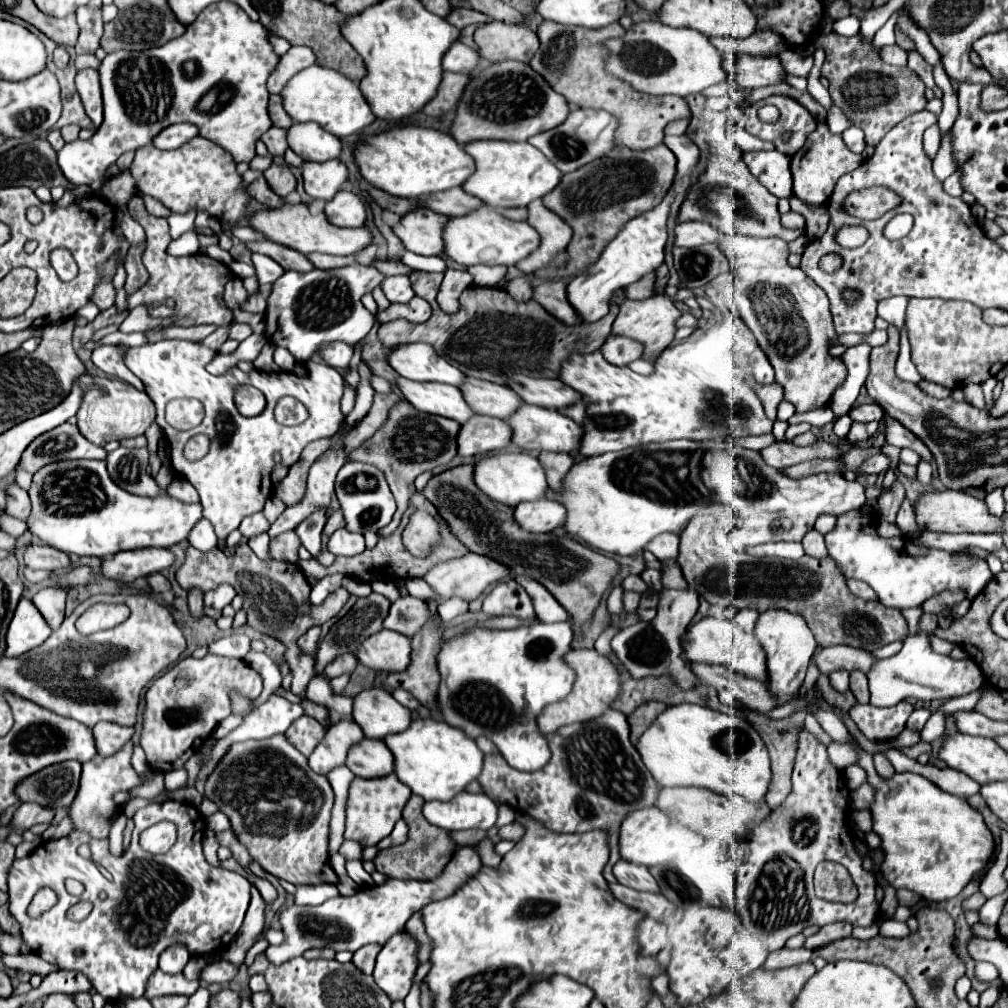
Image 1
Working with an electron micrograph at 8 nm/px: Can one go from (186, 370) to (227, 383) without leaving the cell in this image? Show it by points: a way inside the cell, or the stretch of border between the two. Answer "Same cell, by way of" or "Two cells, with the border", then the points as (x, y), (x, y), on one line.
Same cell, by way of (195, 388), (219, 386)

